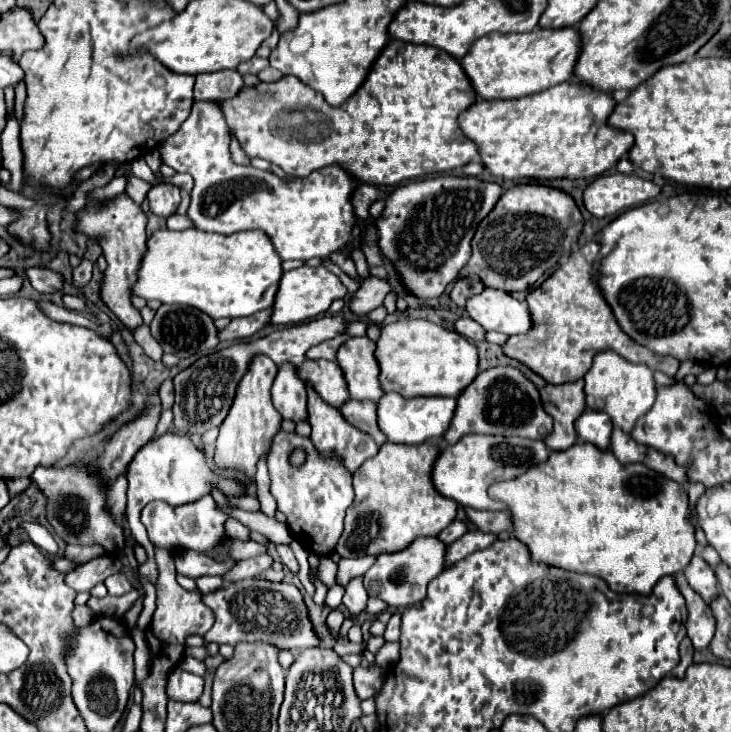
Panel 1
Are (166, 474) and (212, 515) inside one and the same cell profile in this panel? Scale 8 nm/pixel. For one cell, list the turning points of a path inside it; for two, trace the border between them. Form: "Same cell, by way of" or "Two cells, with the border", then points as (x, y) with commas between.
Two cells, with the border (155, 547), (150, 542), (148, 530), (146, 530), (140, 518), (142, 508), (146, 504), (161, 500), (170, 504), (170, 506), (176, 507), (211, 495)

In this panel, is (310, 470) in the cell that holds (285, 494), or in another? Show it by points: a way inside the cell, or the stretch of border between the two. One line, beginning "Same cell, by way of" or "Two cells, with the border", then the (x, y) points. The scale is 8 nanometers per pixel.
Same cell, by way of (297, 483)

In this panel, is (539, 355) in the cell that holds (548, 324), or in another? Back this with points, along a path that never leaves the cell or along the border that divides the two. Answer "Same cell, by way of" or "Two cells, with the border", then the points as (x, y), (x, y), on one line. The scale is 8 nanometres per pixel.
Same cell, by way of (549, 342)

